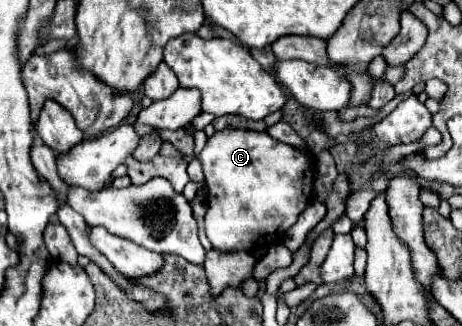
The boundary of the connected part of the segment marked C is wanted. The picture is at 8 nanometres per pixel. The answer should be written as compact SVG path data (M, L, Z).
M222 129L216 131L204 151L198 155L206 175L208 211L204 215L204 229L208 241L220 251L252 251L256 245L268 245L286 235L298 215L306 209L314 189L314 157L310 149L298 149L272 139L268 133L250 129Z

